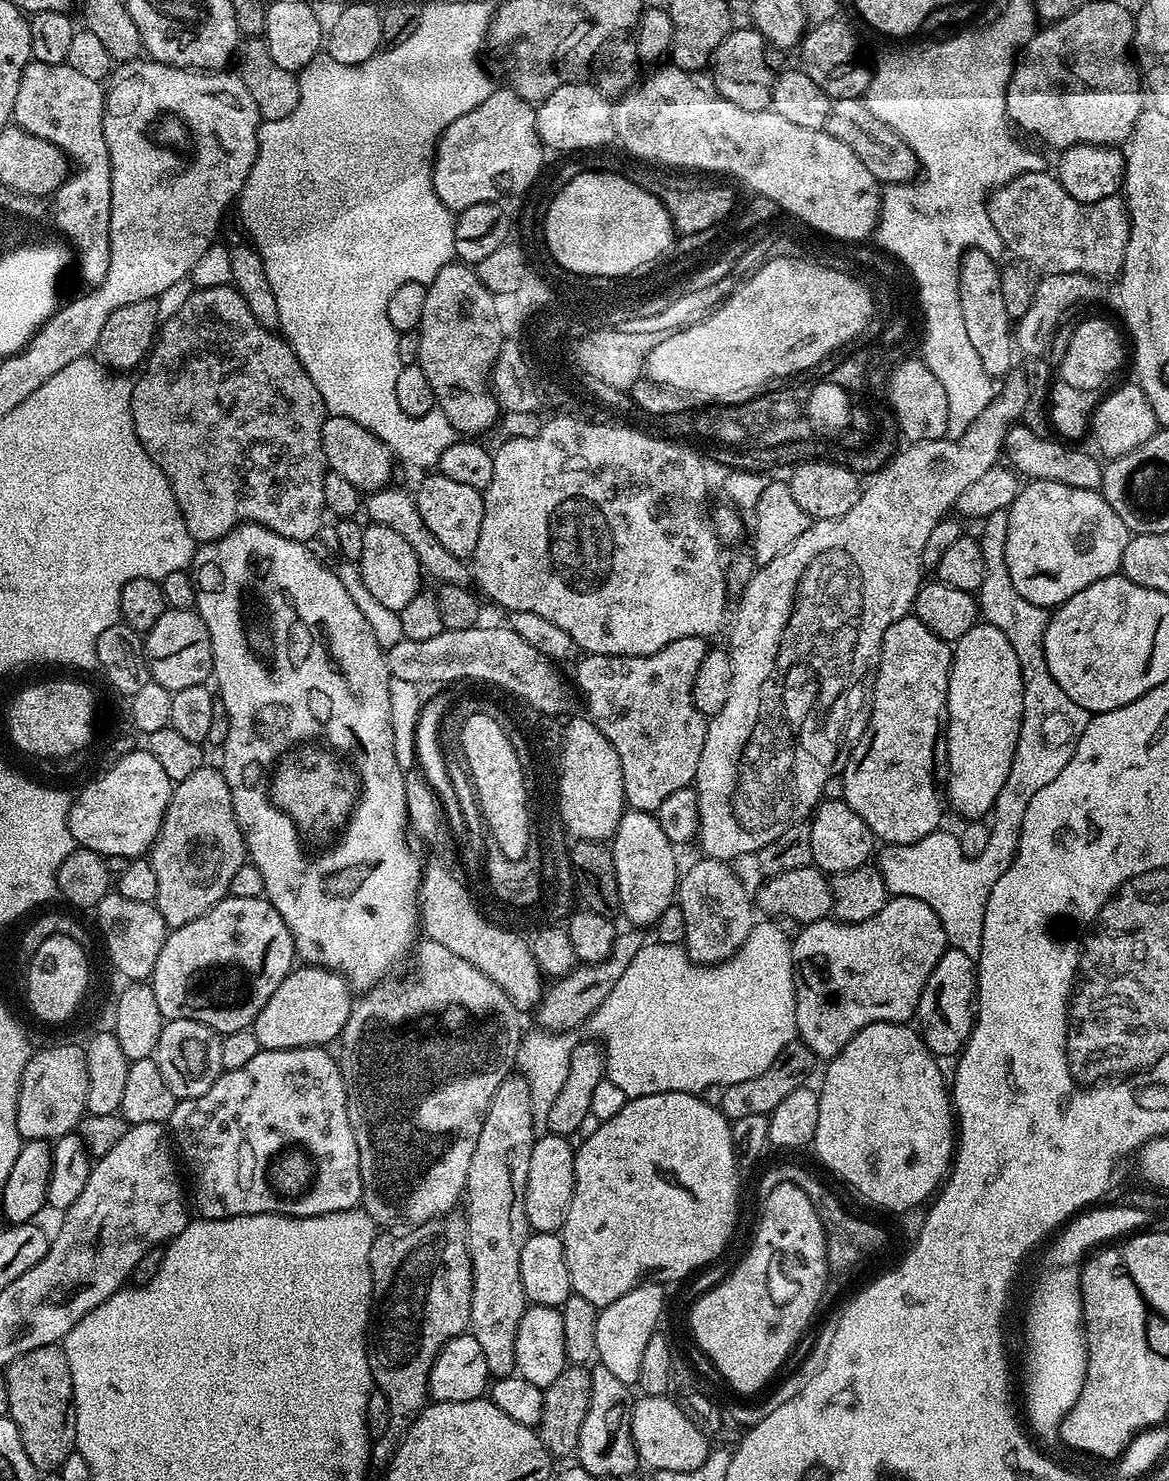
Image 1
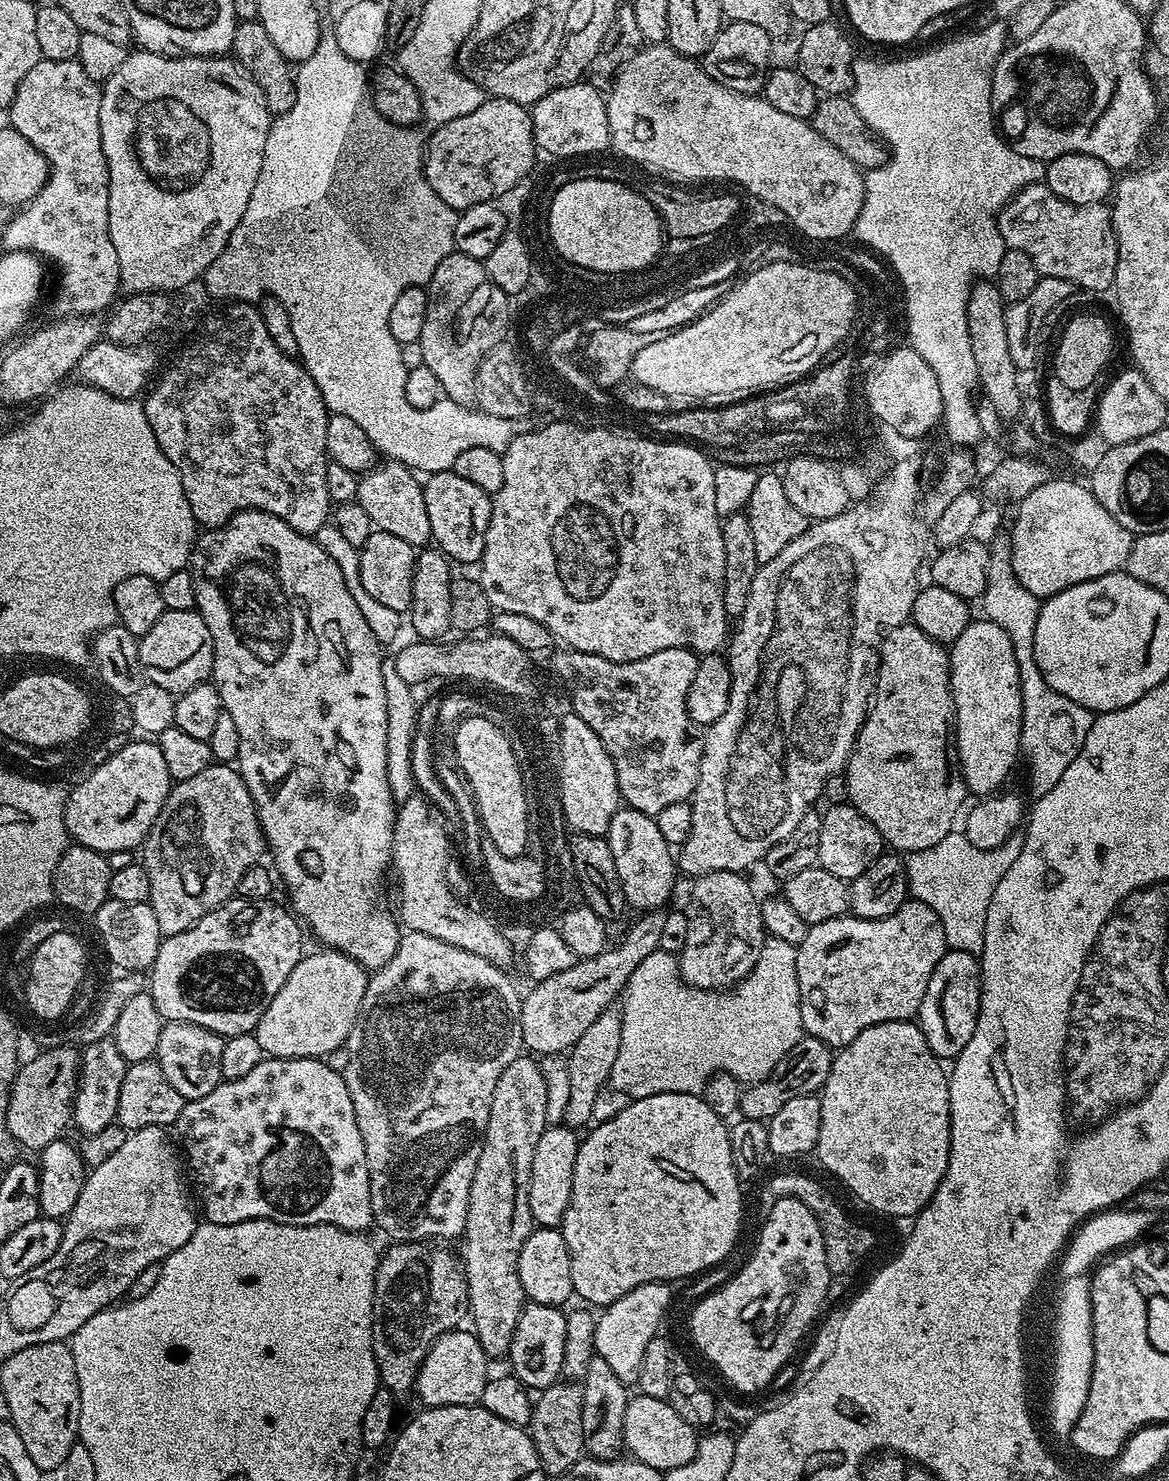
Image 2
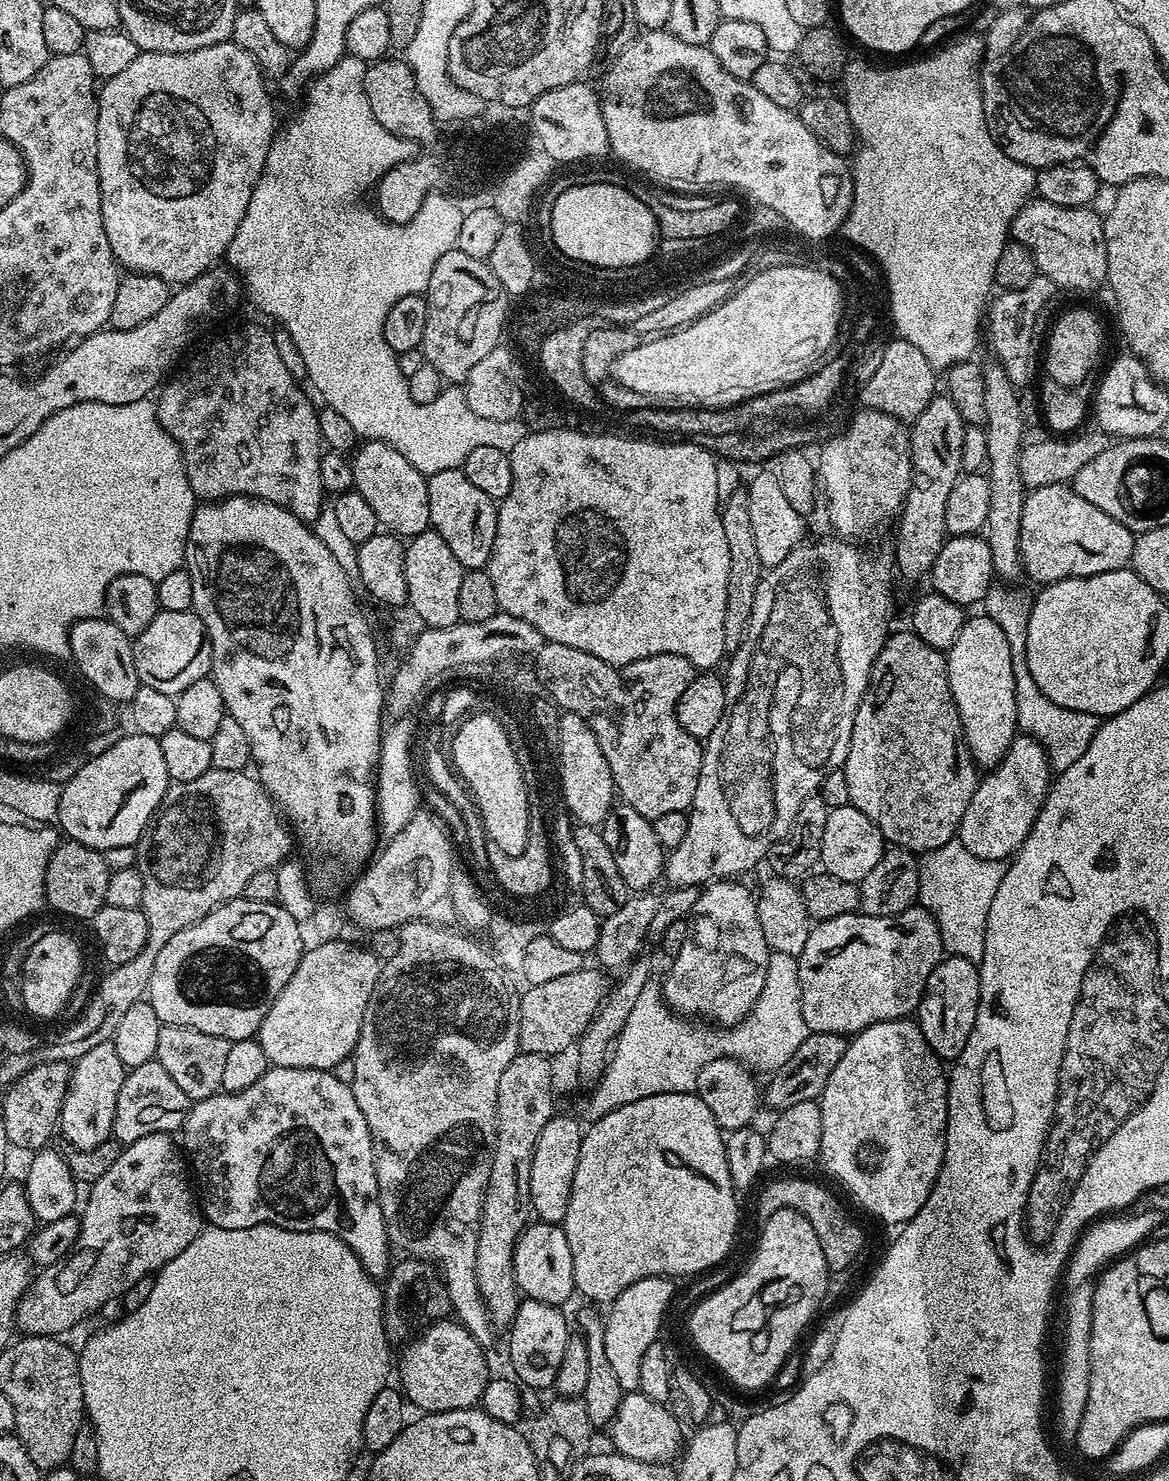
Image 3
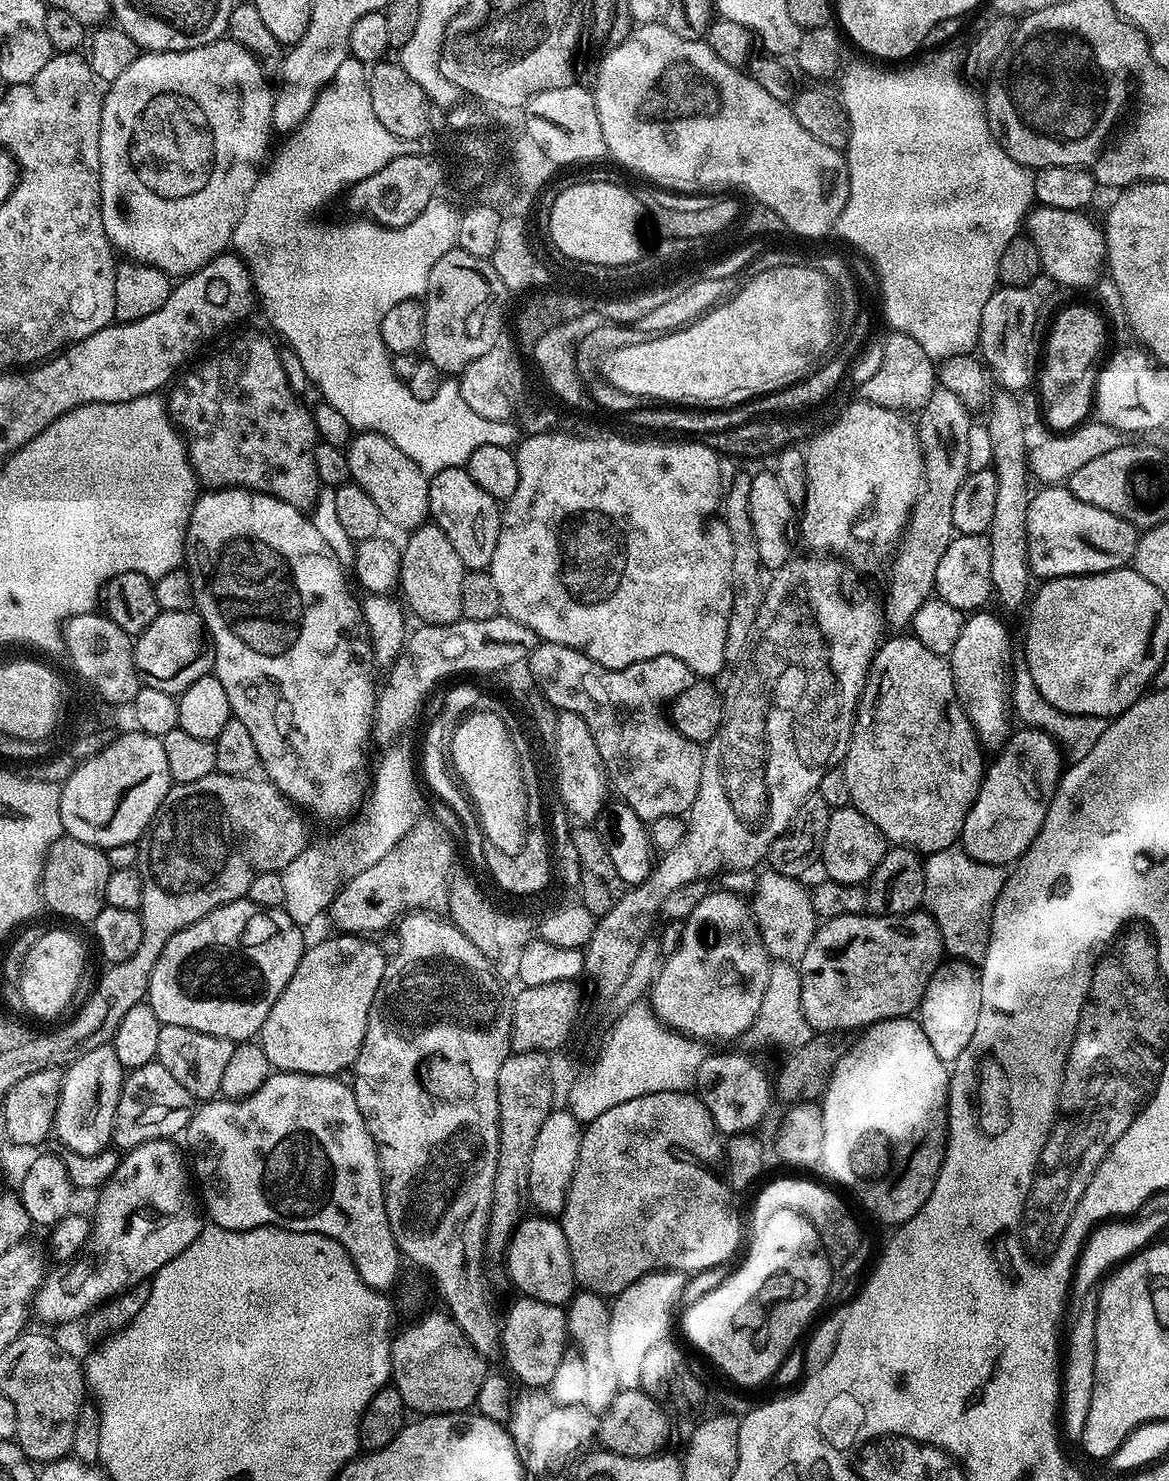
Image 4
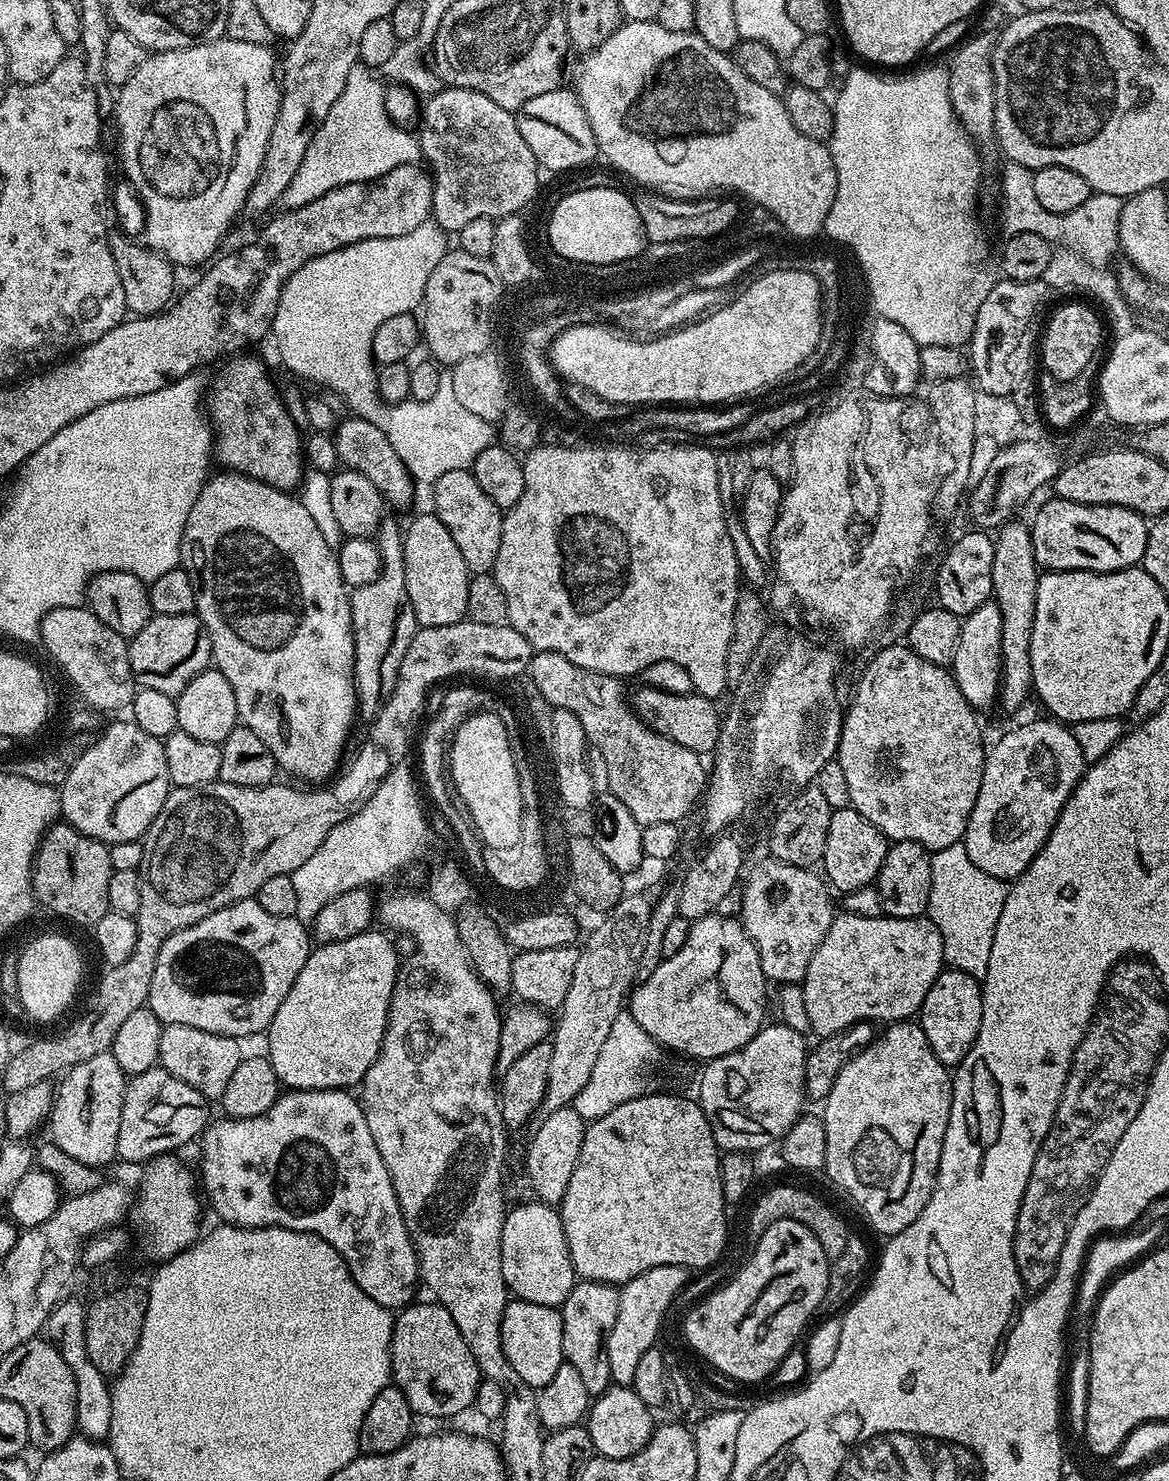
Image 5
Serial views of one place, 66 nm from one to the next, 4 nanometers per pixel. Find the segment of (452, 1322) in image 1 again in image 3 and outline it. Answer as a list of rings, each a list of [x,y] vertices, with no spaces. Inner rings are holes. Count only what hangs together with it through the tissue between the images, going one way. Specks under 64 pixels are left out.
[[[400,1258],[393,1263],[382,1284],[384,1293],[384,1333],[389,1341],[400,1340],[415,1324],[427,1326],[449,1315],[448,1292],[433,1265],[427,1260]]]

